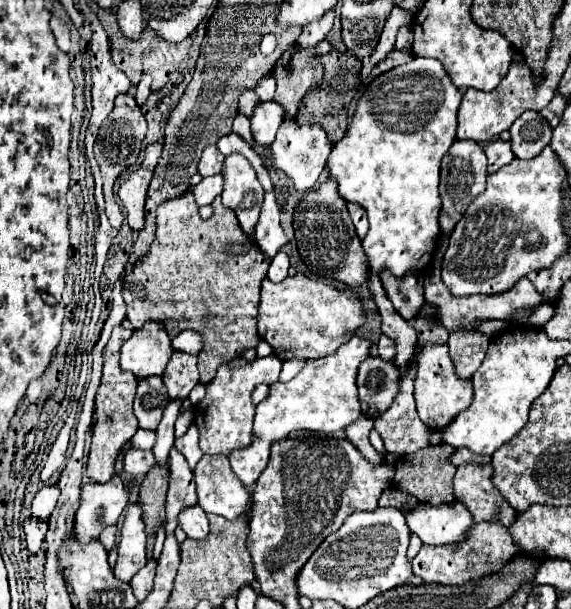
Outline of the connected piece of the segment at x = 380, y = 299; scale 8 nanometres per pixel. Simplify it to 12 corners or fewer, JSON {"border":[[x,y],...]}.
{"border":[[369,272],[367,286],[381,316],[381,332],[395,338],[395,364],[407,370],[415,328],[389,302],[381,278]]}

